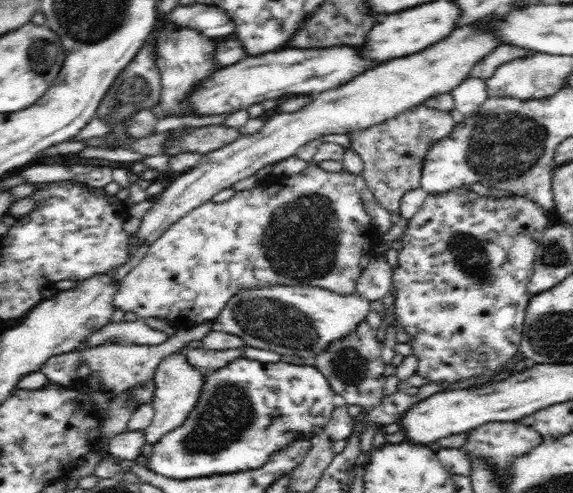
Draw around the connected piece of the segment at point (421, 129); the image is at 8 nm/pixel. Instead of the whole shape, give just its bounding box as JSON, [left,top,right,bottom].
[351,106,456,214]

